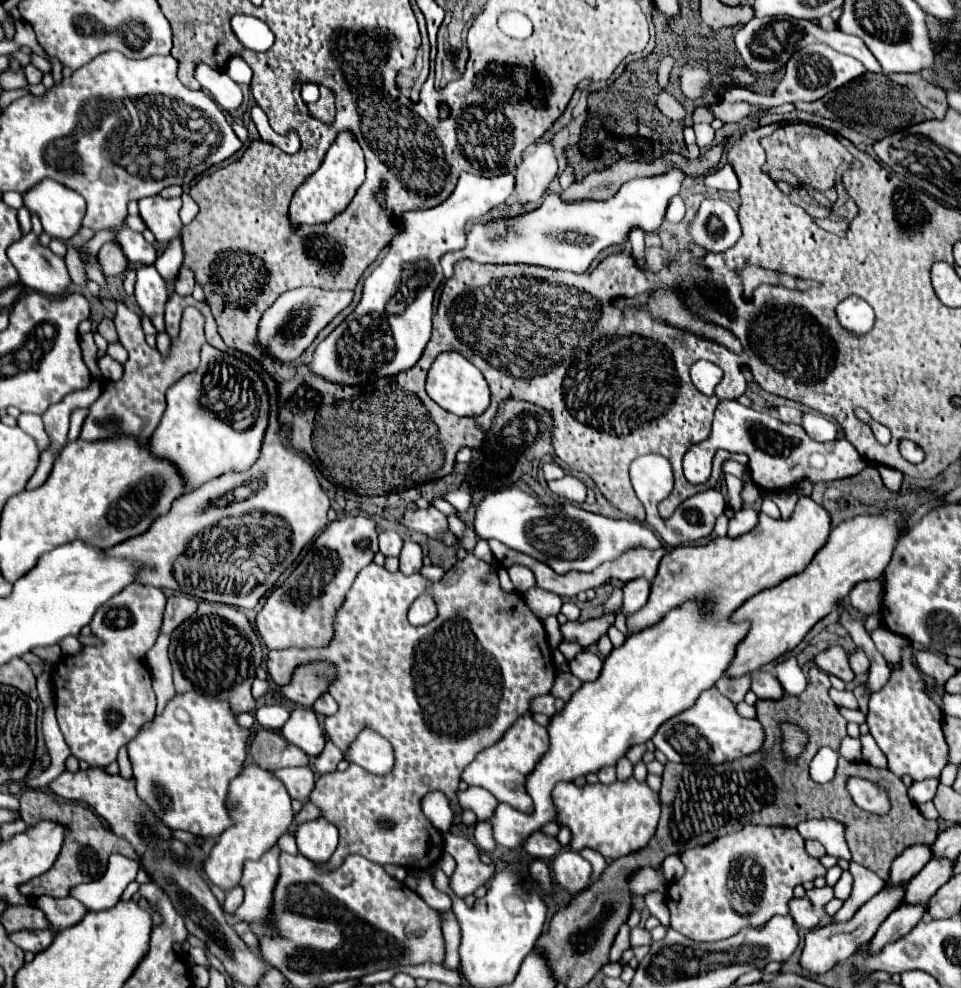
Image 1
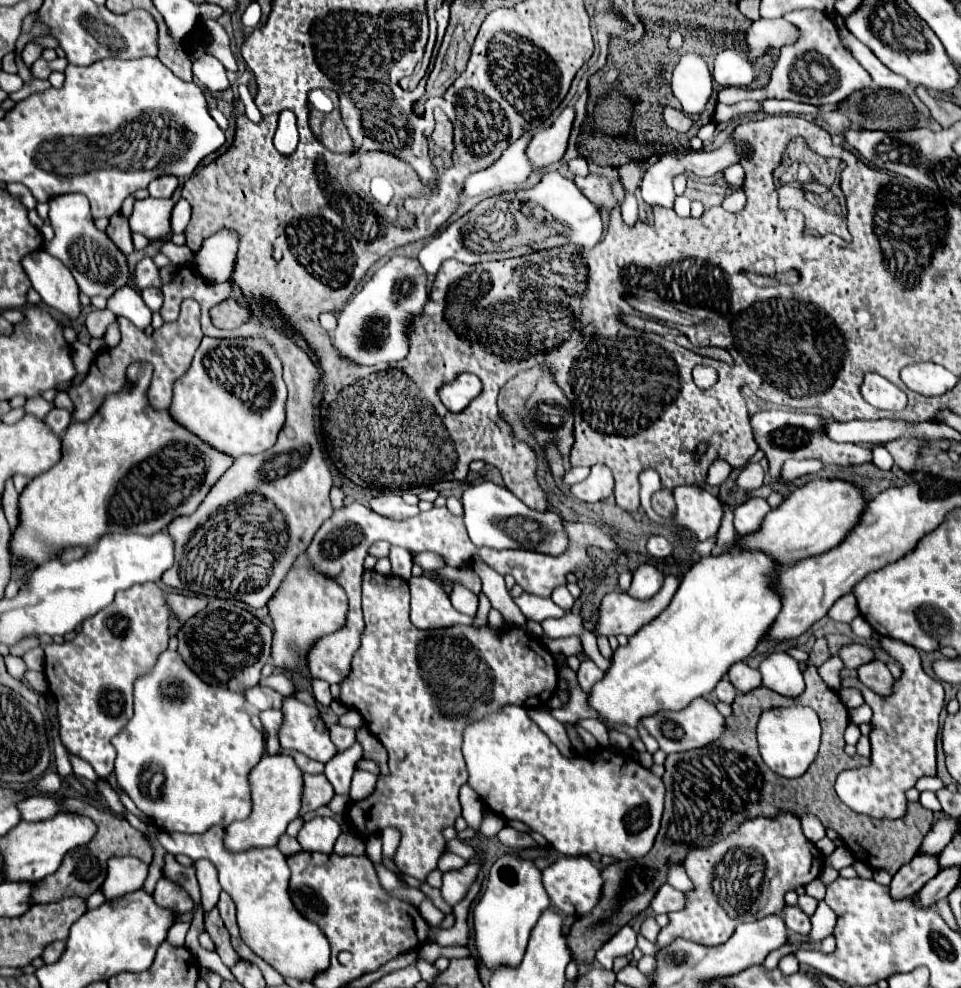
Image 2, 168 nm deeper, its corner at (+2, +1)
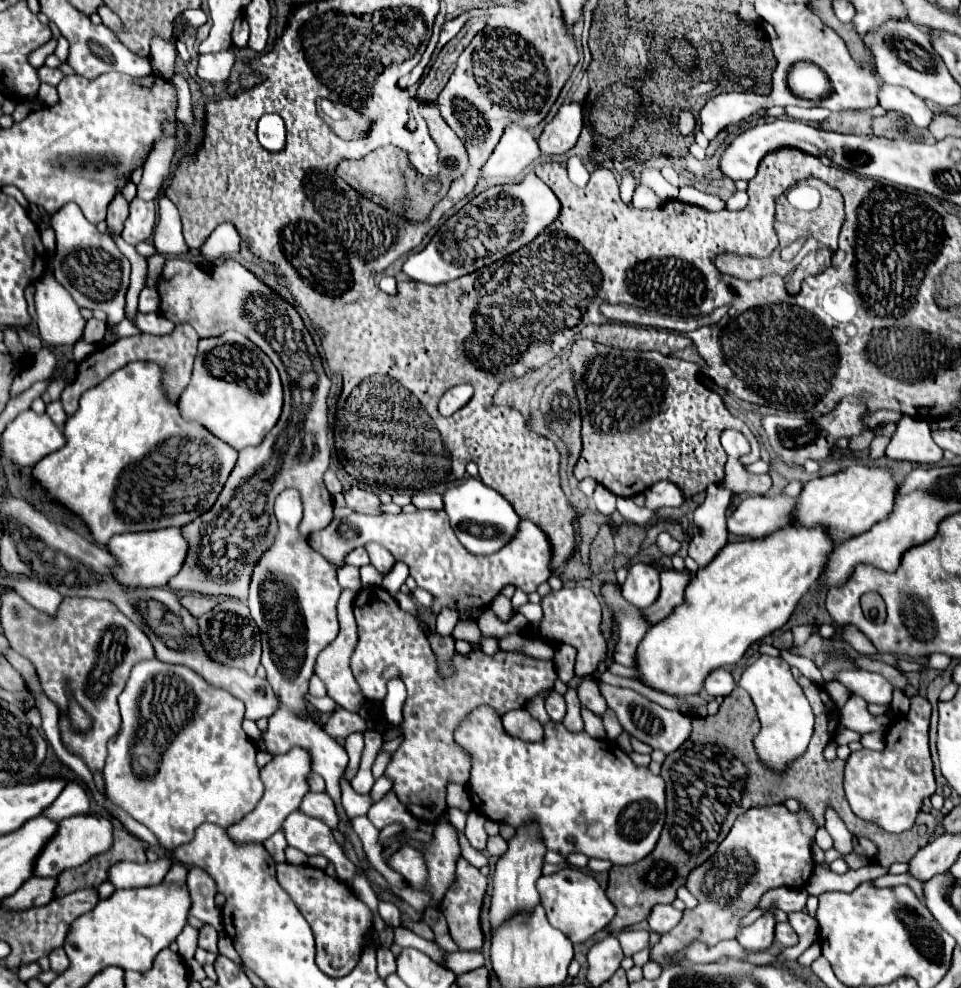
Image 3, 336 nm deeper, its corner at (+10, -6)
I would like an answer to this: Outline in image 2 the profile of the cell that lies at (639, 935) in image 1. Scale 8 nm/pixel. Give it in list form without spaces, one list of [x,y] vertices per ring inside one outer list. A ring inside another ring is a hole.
[[[630,925],[622,927],[610,941],[606,941],[598,951],[596,951],[596,959],[602,963],[602,967],[610,967],[612,961],[620,955],[628,955],[632,953],[632,949],[636,947],[636,933]]]

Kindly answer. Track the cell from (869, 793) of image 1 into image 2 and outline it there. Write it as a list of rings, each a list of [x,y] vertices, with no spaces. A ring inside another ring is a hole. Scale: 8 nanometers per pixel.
[[[888,637],[880,639],[880,645],[902,665],[902,679],[894,683],[894,693],[890,697],[880,697],[860,682],[858,678],[841,680],[840,690],[855,687],[863,695],[864,701],[872,707],[872,755],[870,765],[860,771],[842,771],[836,779],[836,793],[842,803],[854,811],[866,811],[866,815],[900,819],[906,815],[906,791],[916,785],[924,775],[936,775],[936,735],[938,735],[938,715],[944,705],[944,689],[940,681],[926,675],[920,667],[918,651],[906,643],[892,641]]]

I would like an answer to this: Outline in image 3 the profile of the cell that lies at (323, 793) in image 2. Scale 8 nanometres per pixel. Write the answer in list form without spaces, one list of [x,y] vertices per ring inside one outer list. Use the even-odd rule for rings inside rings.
[[[308,792],[304,796],[302,804],[300,804],[300,812],[322,820],[330,828],[338,826],[338,816],[336,816],[334,802],[326,792]]]

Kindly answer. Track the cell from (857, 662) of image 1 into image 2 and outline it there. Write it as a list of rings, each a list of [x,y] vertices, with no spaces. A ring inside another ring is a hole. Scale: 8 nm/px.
[[[874,661],[874,663],[866,663],[858,667],[858,679],[870,687],[874,693],[878,693],[880,697],[886,697],[892,693],[892,685],[894,685],[894,677],[888,671],[888,667],[882,661]]]

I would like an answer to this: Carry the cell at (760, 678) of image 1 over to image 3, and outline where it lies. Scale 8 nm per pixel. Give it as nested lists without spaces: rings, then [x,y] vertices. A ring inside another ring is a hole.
[[[724,668],[714,670],[704,682],[704,690],[710,696],[728,696],[734,688],[736,688],[736,682],[734,682],[732,674],[728,670],[724,670]]]

